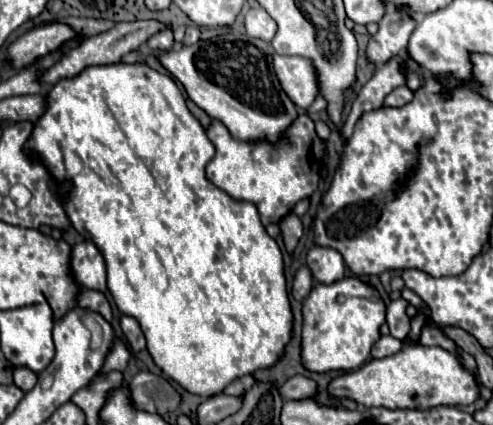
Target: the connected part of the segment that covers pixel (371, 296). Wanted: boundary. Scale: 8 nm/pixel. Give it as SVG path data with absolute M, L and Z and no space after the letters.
M344 277L332 285L316 285L302 305L302 361L310 371L354 371L370 359L372 345L380 339L380 327L386 321L386 305L380 293L358 277Z

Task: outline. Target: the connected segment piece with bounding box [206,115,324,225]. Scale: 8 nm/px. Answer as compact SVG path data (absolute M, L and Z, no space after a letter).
M300 115L300 119L296 119L296 123L288 129L286 141L280 145L270 145L264 141L236 141L220 121L212 121L212 127L206 133L216 147L216 155L206 167L208 179L232 199L256 205L264 225L278 223L300 199L310 197L320 181L318 167L322 165L324 157L324 143L318 139L314 123L308 115Z

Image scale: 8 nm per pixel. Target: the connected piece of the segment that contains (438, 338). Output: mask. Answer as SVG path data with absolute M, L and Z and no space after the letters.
M426 325L426 327L422 329L420 345L440 345L440 347L444 347L444 349L456 353L456 345L454 345L454 341L448 339L442 331L438 331L436 327L430 327L430 325Z

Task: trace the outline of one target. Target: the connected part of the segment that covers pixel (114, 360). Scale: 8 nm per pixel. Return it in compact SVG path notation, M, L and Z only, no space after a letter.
M116 339L116 347L112 347L104 367L100 369L100 375L106 375L110 371L124 371L124 367L128 365L128 359L130 359L130 351L126 349L126 345L122 341Z

